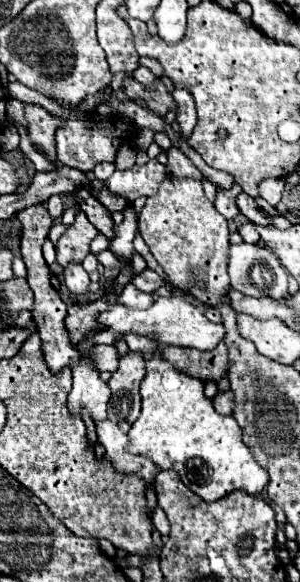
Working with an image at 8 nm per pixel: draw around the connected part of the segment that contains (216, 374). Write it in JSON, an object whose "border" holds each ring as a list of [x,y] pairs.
{"border":[[[219,342],[219,346],[215,346],[211,352],[181,346],[163,346],[155,354],[171,362],[179,372],[199,378],[201,382],[219,382],[223,376],[227,376],[229,358],[225,342]]]}

